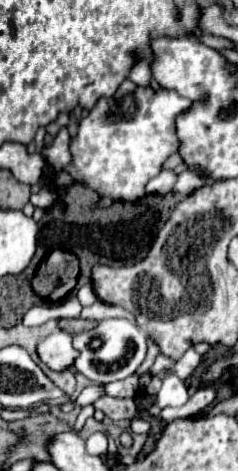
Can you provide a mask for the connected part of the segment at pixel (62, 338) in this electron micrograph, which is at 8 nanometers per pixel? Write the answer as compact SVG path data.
M56 331L38 343L38 355L52 371L66 371L78 359L78 351L72 347L72 335L66 331Z

